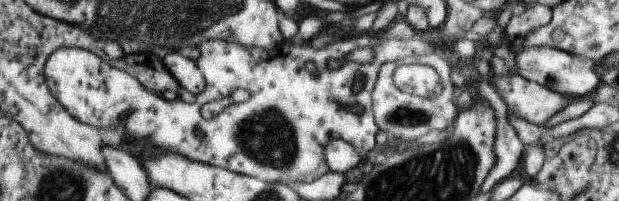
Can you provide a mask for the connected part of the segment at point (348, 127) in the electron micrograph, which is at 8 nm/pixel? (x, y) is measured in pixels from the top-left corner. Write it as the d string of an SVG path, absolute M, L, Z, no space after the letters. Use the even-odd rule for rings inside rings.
M361 34L355 38L348 39L335 39L335 42L330 42L328 44L320 45L318 48L314 48L309 43L303 43L299 46L285 46L283 49L276 50L273 53L270 53L266 50L260 48L243 48L243 46L239 46L236 42L225 42L222 40L213 40L211 39L209 42L203 42L199 47L199 52L201 52L201 58L196 60L197 68L199 68L199 72L203 74L203 78L205 78L205 88L203 92L200 92L197 95L197 101L193 103L185 103L180 98L176 98L174 100L166 100L162 95L158 95L157 93L147 92L143 86L141 86L141 82L139 80L129 74L128 72L119 70L107 62L103 62L96 54L93 52L79 48L79 47L65 47L59 48L57 50L57 54L53 54L51 58L49 58L49 62L45 64L45 76L49 76L49 90L53 90L51 94L65 106L65 110L69 110L69 114L73 114L73 118L77 118L79 122L85 122L85 124L91 124L91 126L95 126L95 128L111 128L111 126L117 126L119 124L119 120L125 116L125 114L129 114L129 118L127 118L127 124L125 124L125 134L129 134L131 136L131 142L135 140L135 152L134 155L136 157L141 156L141 142L145 142L147 138L151 138L151 140L155 140L155 142L159 142L161 146L165 146L169 152L175 152L175 154L179 154L179 156L185 156L187 160L191 160L191 162L199 162L199 164L209 164L213 166L223 167L233 172L237 172L239 174L245 174L247 176L255 177L261 180L261 182L283 182L283 184L291 184L295 185L297 183L307 183L313 182L313 180L317 180L320 176L327 174L328 172L328 164L326 163L324 156L324 148L329 141L333 139L341 139L349 144L352 144L358 154L361 157L367 156L368 153L371 153L375 150L378 150L377 144L375 143L375 135L379 131L377 128L377 124L375 124L374 112L372 109L372 92L374 86L378 79L378 74L381 66L385 64L385 62L394 62L396 64L405 63L410 61L413 57L420 57L423 55L427 55L433 52L437 52L438 50L429 44L428 42L424 42L420 39L418 35L414 35L408 39L401 38L381 38L379 35L364 35ZM369 47L375 50L375 57L369 63L359 63L355 62L355 60L347 60L347 54L351 54L353 50L357 50L358 48ZM247 87L250 94L250 98L245 100L244 102L240 102L239 104L232 104L231 106L227 106L221 114L217 114L215 118L211 120L205 120L201 116L200 108L204 104L208 102L219 100L229 96L235 89Z

